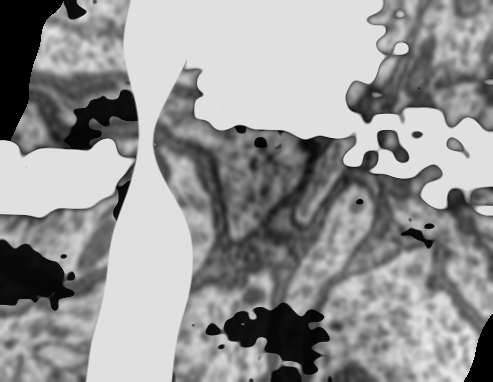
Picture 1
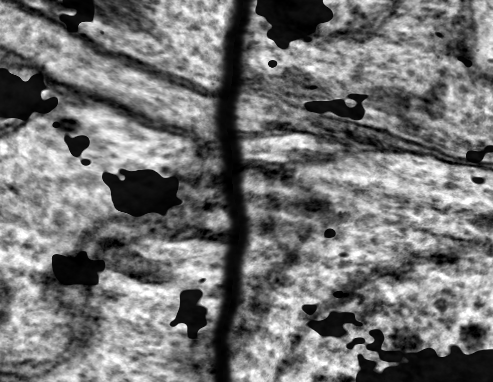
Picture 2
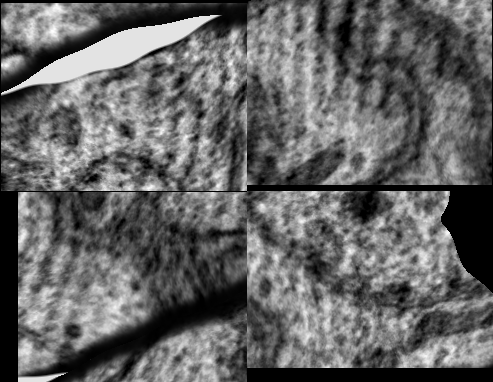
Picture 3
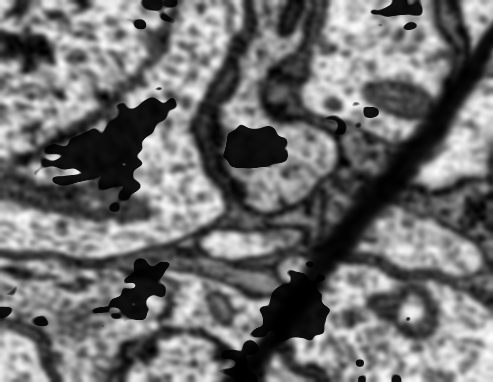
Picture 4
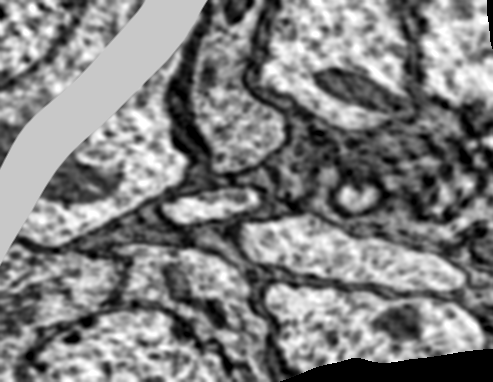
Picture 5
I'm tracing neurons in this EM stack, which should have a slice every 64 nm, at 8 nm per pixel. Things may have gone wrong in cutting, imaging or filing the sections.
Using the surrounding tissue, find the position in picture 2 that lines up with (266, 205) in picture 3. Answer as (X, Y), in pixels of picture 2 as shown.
(304, 348)

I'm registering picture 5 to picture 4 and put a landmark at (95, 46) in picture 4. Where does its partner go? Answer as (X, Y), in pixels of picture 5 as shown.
(35, 4)

